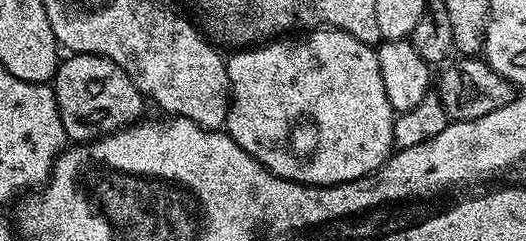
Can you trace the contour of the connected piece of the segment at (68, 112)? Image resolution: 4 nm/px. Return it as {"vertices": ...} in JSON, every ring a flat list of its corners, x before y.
{"vertices":[[79,52,67,55,58,65,52,87,64,130,71,141,98,140,143,119,144,95,141,90,132,82,132,78,128,78,128,74,124,74,124,70,120,70,120,66,116,66,116,62,103,56]]}

